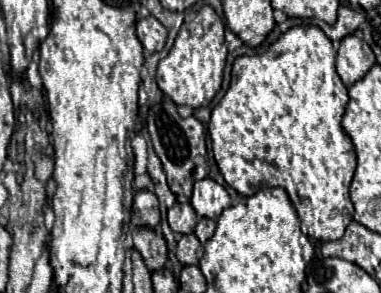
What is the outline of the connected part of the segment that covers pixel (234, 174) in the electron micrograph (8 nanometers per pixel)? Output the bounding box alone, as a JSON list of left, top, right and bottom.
[208,26,356,242]

